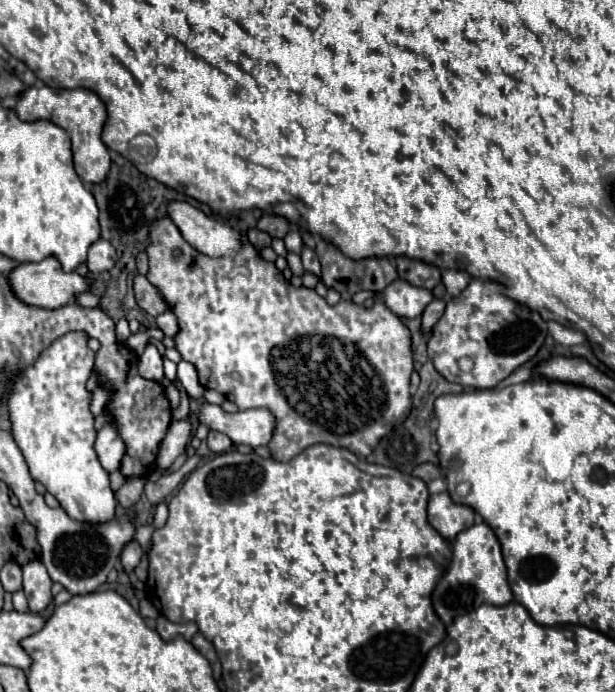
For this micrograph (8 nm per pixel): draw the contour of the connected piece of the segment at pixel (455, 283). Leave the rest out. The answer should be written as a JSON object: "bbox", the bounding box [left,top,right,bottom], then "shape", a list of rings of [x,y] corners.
{"bbox":[443,270,471,296],"shape":[[[443,270],[443,284],[445,284],[449,296],[461,294],[461,290],[465,290],[469,280],[471,280],[471,276],[463,270]]]}

